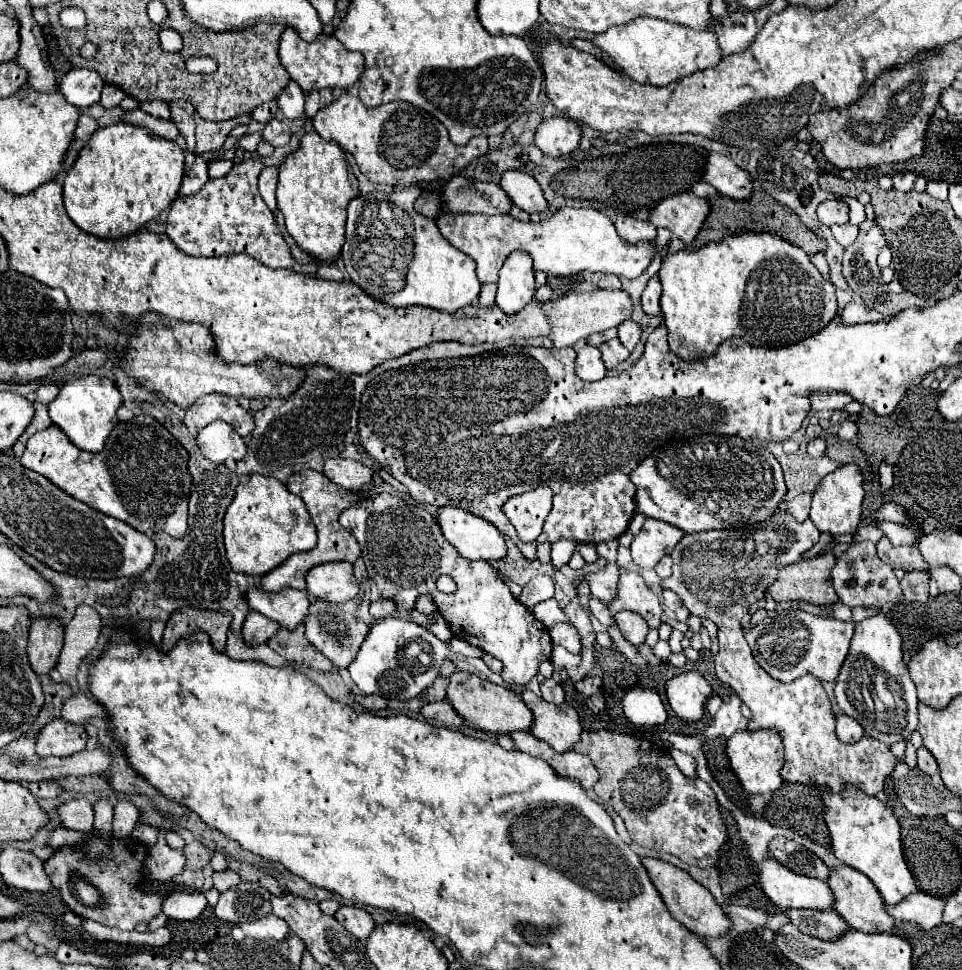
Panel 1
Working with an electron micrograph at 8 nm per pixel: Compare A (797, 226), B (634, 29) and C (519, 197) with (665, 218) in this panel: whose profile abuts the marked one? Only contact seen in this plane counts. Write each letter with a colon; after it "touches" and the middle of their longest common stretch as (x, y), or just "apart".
A: touches (703, 222)
B: apart
C: apart

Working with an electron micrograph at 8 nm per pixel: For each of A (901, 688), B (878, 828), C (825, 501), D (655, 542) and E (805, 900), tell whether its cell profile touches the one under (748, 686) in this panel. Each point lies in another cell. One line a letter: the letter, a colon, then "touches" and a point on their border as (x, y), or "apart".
A: touches (877, 739)
B: touches (843, 786)
C: touches (814, 525)
D: touches (676, 543)
E: apart

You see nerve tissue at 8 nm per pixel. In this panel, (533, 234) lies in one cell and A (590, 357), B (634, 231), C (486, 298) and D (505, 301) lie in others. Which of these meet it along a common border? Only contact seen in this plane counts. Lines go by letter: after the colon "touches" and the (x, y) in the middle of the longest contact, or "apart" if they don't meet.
A: apart
B: touches (626, 239)
C: touches (488, 283)
D: touches (507, 258)

